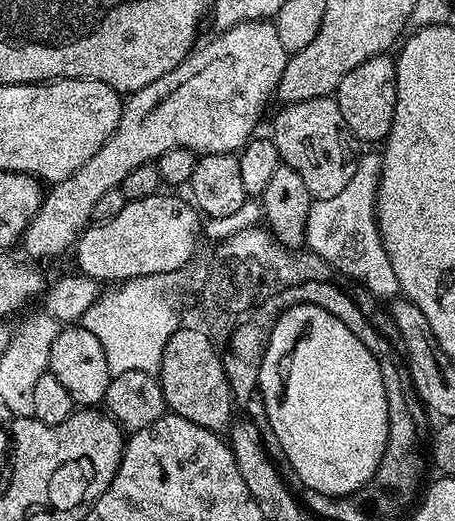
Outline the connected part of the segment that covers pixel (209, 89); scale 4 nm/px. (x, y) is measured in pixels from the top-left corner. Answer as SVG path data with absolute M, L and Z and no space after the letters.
M253 20L252 22L244 22L238 24L234 28L228 28L217 33L215 40L210 40L206 45L195 47L189 56L183 58L172 70L168 70L168 74L164 74L160 78L156 78L156 82L148 82L148 86L144 86L138 92L129 93L128 99L123 103L122 113L120 114L120 122L116 126L116 130L108 138L108 142L104 142L104 146L100 150L96 150L96 154L92 154L92 158L88 158L88 162L84 162L84 166L80 166L80 170L76 170L76 174L72 174L72 178L64 178L64 182L53 185L43 195L42 204L38 208L38 212L32 218L32 222L26 227L26 231L20 237L20 248L27 252L29 259L34 262L42 262L38 260L50 260L53 256L62 256L71 251L77 245L78 237L90 227L94 220L92 209L96 207L96 202L102 195L108 194L108 190L113 188L121 188L124 178L128 178L128 170L136 170L136 166L141 164L149 164L157 161L160 154L164 154L168 150L176 150L183 148L184 150L192 150L195 154L207 156L208 154L220 154L221 152L237 153L247 144L251 138L259 131L258 123L262 120L262 111L266 108L266 103L277 93L278 83L284 74L284 66L288 59L288 54L284 50L284 45L280 43L280 34L276 34L276 26L270 20Z

